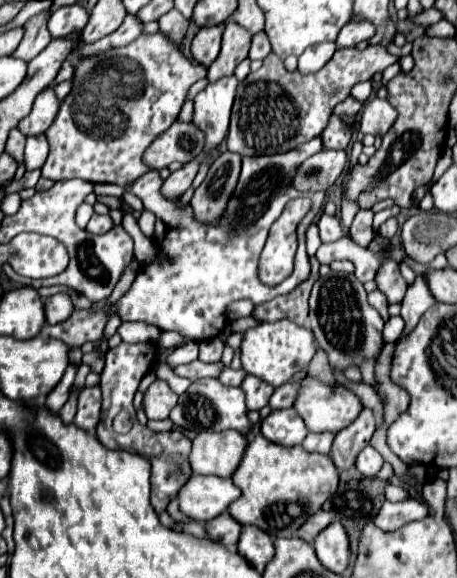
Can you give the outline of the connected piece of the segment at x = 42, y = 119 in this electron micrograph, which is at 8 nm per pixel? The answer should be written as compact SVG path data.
M46 87L36 99L34 99L34 105L32 105L32 111L28 113L28 117L24 117L20 123L18 123L18 129L24 133L24 135L40 135L44 133L50 123L54 121L56 113L58 113L58 107L60 107L60 101L56 99L54 91L50 87Z

